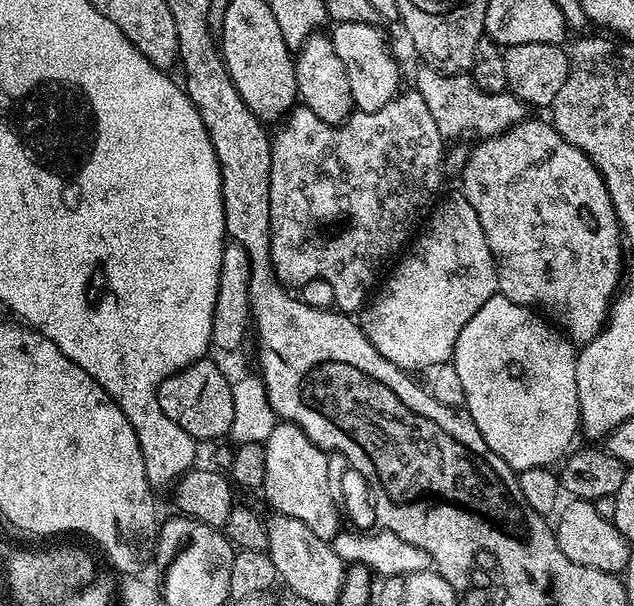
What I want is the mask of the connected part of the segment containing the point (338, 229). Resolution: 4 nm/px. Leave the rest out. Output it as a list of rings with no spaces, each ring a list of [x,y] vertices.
[[[414,90],[406,92],[376,112],[352,112],[344,124],[321,122],[313,110],[296,106],[286,117],[284,128],[271,136],[269,218],[275,276],[295,290],[313,278],[325,278],[333,286],[335,308],[344,314],[358,313],[368,303],[380,283],[379,271],[408,247],[445,181],[445,137],[437,130],[425,98]]]

